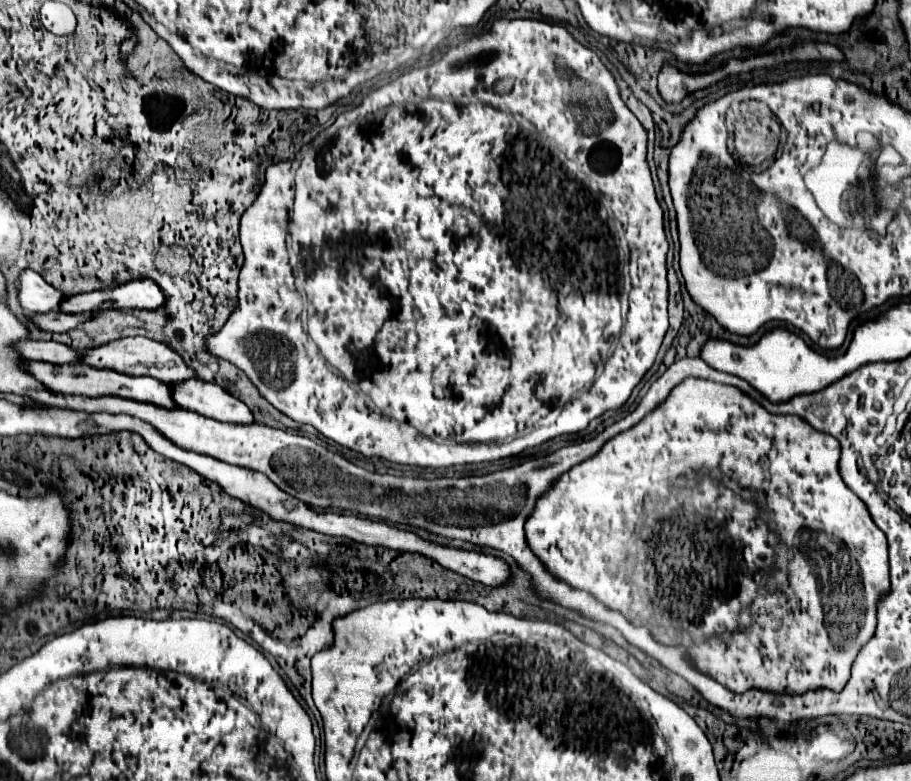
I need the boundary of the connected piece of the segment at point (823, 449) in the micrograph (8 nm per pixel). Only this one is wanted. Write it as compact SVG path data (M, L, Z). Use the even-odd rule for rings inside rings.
M684 378L670 392L670 398L666 398L666 402L662 402L662 406L658 406L658 410L652 410L646 418L642 418L630 430L620 432L614 438L610 438L602 446L602 450L598 450L598 454L594 454L594 458L580 462L578 466L570 468L570 472L562 474L560 478L556 478L550 484L550 490L546 490L546 494L542 494L542 498L538 498L530 518L526 518L526 524L524 524L526 542L528 542L530 550L536 554L536 558L546 566L546 570L554 578L566 582L574 590L584 590L584 592L592 594L596 600L606 604L606 608L622 612L622 616L626 616L630 622L634 622L634 626L646 626L656 642L684 646L688 656L692 658L694 666L698 666L702 670L702 674L710 674L710 678L714 678L716 682L722 682L722 686L726 686L728 690L732 690L736 694L744 694L752 688L762 690L762 692L772 692L772 694L806 694L810 690L820 690L820 688L828 688L828 690L838 692L850 680L850 668L852 668L854 658L858 656L858 650L862 650L862 646L874 636L876 606L890 592L886 536L874 524L866 504L840 478L838 460L840 460L840 442L834 436L828 436L828 434L822 434L822 432L810 428L810 424L806 420L802 420L798 416L774 416L766 408L762 408L756 400L752 400L748 394L742 394L742 390L738 390L734 386L716 384L716 382L702 380L702 378ZM712 470L720 470L722 474L734 478L742 488L764 490L772 518L776 522L776 528L770 530L770 526L766 526L766 512L760 504L760 498L756 498L756 500L742 498L740 494L722 486L722 480L714 478L712 474L706 474L700 480L696 480L694 488L690 488L690 484L694 484L694 482L688 482L688 488L674 486L674 494L670 494L670 486L676 478L686 476L688 480L694 480L700 472L712 472ZM636 522L638 522L638 534L634 534L634 542L630 542L630 546L642 546L642 550L644 550L644 544L646 544L646 560L632 564L632 562L628 562L626 538L628 538L628 530L634 528ZM774 532L778 534L782 546L786 550L794 552L794 558L786 566L788 580L780 582L780 584L776 584L776 580L774 580L776 568L772 566L776 562L776 554L774 554L774 550L766 550L766 538L774 538ZM746 608L750 608L754 622L752 622L752 626L740 630L740 614Z

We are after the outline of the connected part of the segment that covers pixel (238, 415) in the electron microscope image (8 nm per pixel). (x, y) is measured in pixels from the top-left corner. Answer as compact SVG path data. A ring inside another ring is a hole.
M186 380L172 386L172 398L178 406L186 410L194 410L202 416L232 422L232 424L254 424L252 410L224 390L218 384L204 380Z

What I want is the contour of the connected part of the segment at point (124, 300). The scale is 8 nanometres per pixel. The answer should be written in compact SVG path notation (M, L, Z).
M152 278L130 280L116 288L70 296L62 302L62 312L96 312L96 310L156 310L166 302L164 292Z

